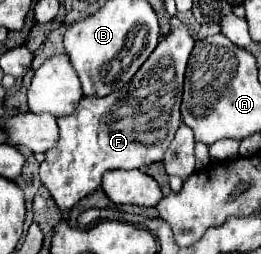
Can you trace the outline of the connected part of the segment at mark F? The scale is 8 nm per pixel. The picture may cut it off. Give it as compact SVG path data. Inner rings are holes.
M181 25L179 29L171 31L167 37L163 37L157 45L157 49L151 53L151 57L141 65L141 69L135 73L135 77L123 87L123 91L113 91L107 97L83 97L75 109L75 113L67 117L59 117L59 129L61 139L59 143L45 153L45 161L41 163L41 181L51 191L53 199L57 201L59 209L67 215L67 211L77 203L83 195L93 193L101 185L101 177L109 169L139 169L143 165L151 165L157 161L163 161L163 155L171 143L171 137L175 135L179 123L181 123L181 93L183 93L183 73L189 59L189 53L193 49L195 39L191 37L189 29Z

